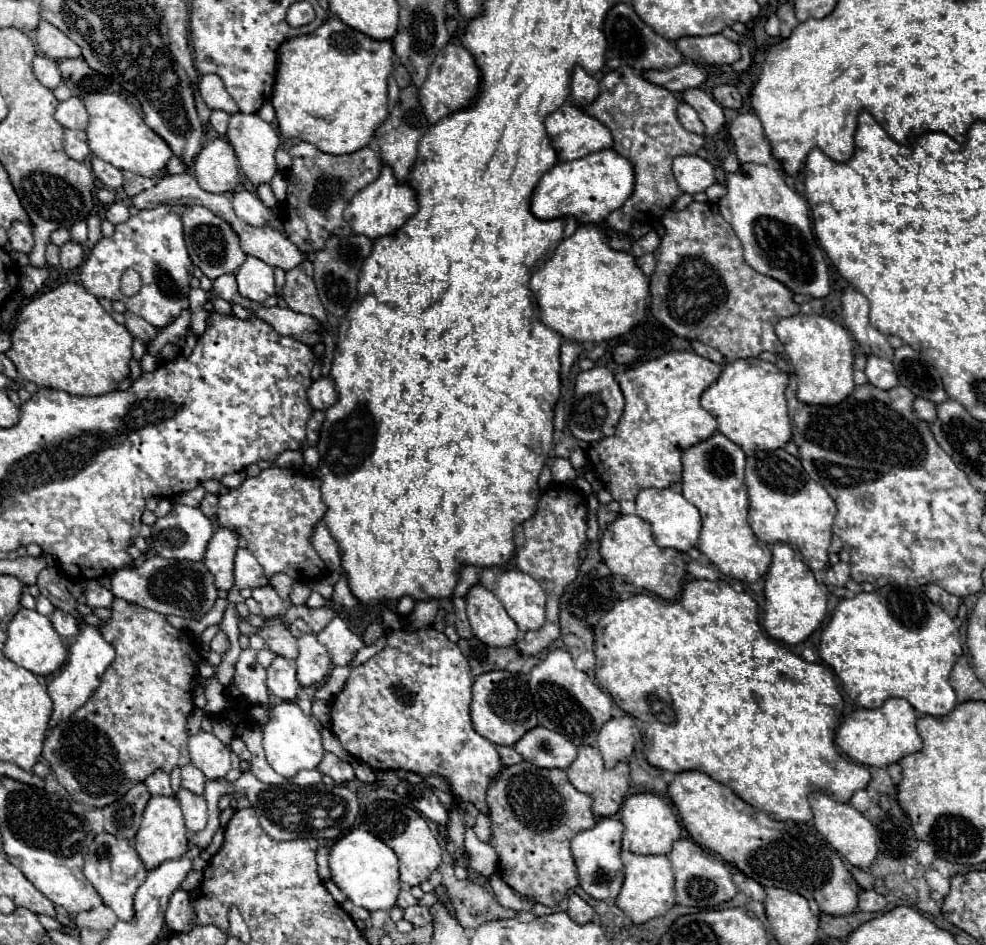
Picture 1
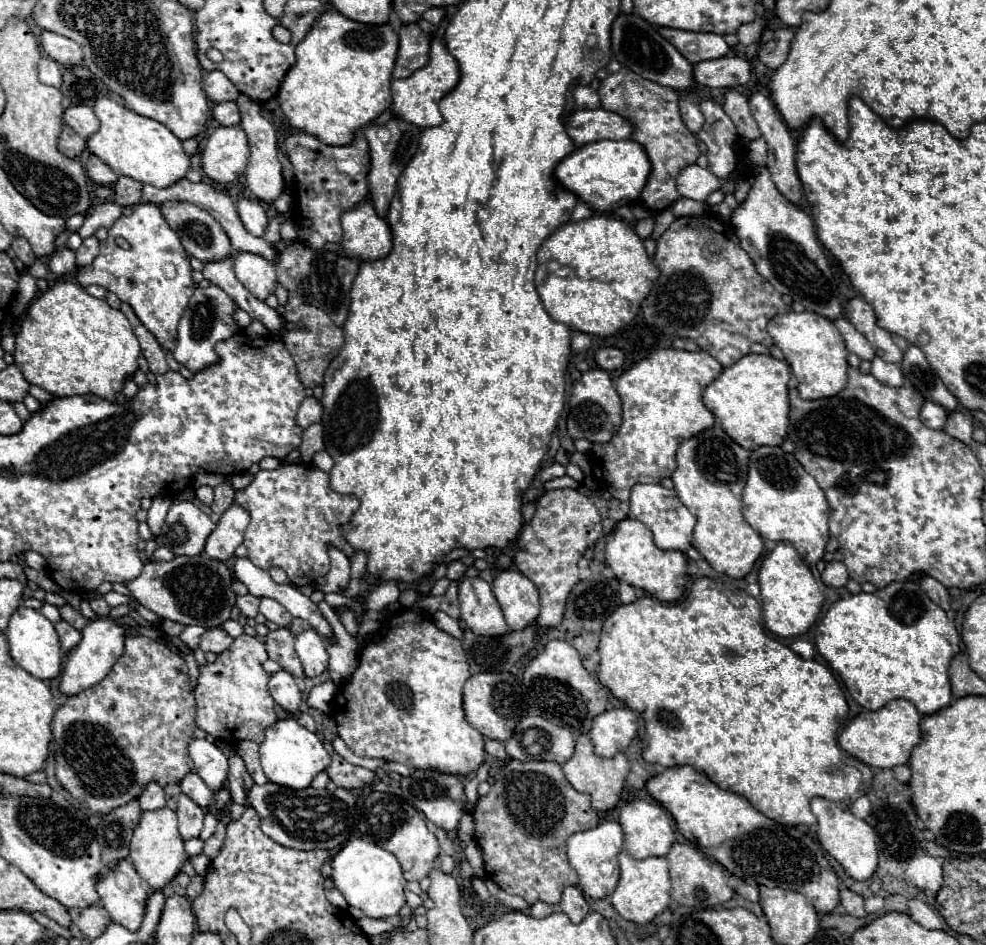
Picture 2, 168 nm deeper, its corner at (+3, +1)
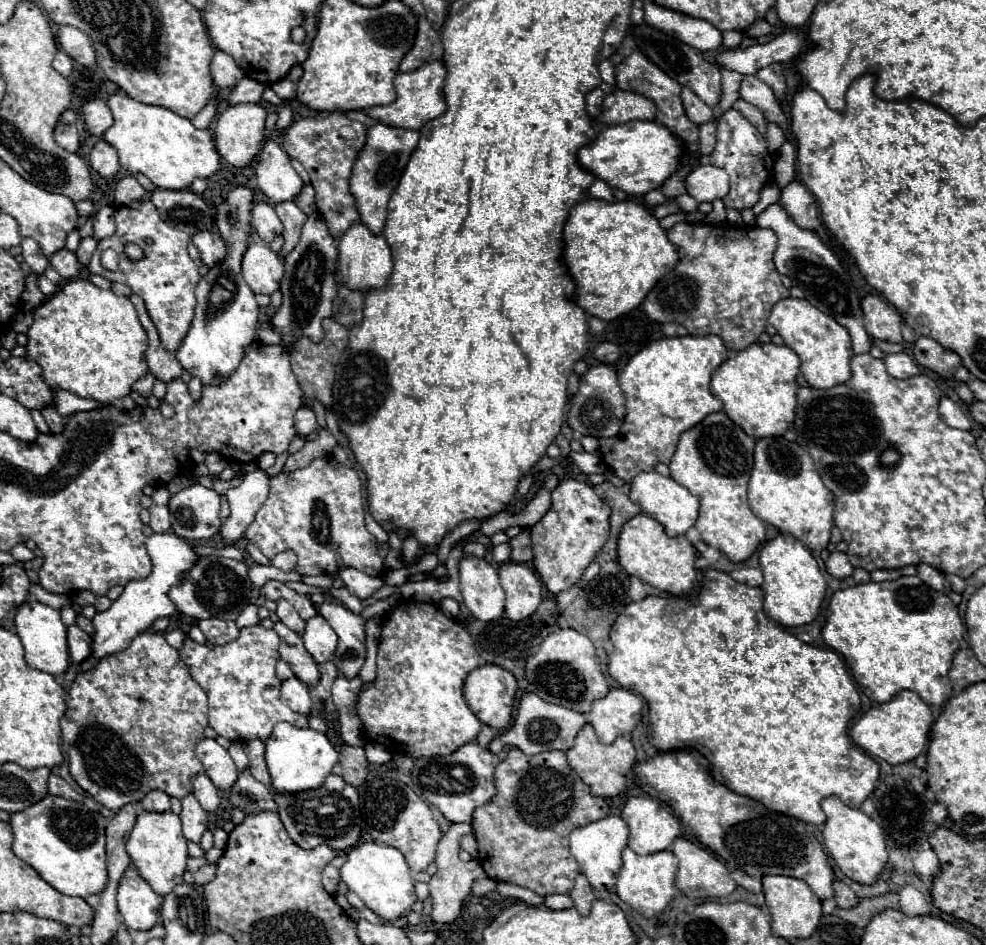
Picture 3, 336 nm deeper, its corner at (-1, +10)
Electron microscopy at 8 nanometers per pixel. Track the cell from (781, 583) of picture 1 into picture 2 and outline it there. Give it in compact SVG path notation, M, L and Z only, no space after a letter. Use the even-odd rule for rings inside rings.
M777 543L775 549L767 557L763 557L761 569L759 569L759 587L761 587L761 599L763 599L765 627L771 633L783 639L793 635L803 635L815 623L823 605L823 593L811 569L799 557L793 545Z

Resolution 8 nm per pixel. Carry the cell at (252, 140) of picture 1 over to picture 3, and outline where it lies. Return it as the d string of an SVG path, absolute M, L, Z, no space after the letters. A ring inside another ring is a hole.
M269 112L265 122L265 142L255 168L257 188L269 198L271 204L293 200L303 186L303 180L293 170L287 152L271 138L271 126L275 126L275 122L277 114Z

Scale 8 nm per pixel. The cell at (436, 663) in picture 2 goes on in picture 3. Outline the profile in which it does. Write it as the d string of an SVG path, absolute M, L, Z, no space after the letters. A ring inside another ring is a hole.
M407 600L387 614L377 652L377 678L361 686L357 716L363 722L369 740L383 744L393 752L405 752L411 758L447 756L467 742L475 742L481 722L463 700L465 676L479 666L475 644L459 620L447 618L435 604Z

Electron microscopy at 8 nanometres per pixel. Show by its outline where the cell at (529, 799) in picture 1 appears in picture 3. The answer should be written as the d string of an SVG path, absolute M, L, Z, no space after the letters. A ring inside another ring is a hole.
M511 748L507 758L495 768L495 788L497 794L485 806L479 806L473 814L473 832L479 844L479 860L487 876L493 880L525 886L539 896L569 894L581 868L569 854L567 836L577 826L605 818L609 814L607 802L603 798L591 796L589 786L577 776L573 768L569 768L565 754L559 750L527 756L517 748Z

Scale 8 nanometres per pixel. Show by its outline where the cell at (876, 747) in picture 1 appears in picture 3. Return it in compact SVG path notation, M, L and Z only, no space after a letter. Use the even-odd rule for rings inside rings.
M901 690L893 700L875 704L865 716L851 726L851 740L871 756L883 758L889 764L901 764L915 760L927 746L927 732L933 724L931 708L911 690Z

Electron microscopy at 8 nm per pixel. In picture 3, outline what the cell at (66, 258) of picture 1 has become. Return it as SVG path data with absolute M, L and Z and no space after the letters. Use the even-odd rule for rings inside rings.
M61 248L59 252L55 252L55 254L51 256L49 264L51 264L65 280L73 280L73 278L79 274L79 268L81 268L75 252L71 252L71 250L67 250L67 248Z

